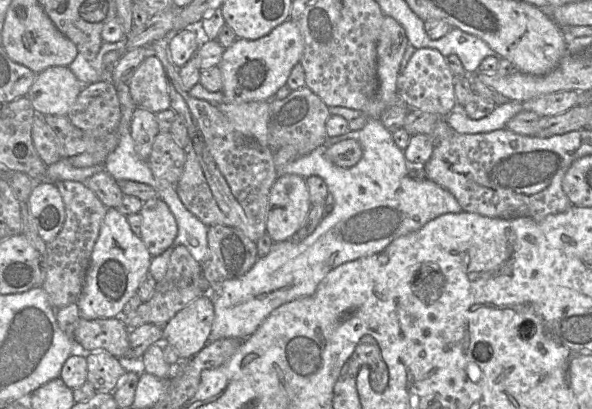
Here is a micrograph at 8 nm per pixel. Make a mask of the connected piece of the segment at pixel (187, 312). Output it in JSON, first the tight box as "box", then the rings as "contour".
{"box":[162,295,213,360],"contour":[[[202,295],[162,327],[163,338],[176,350],[180,360],[190,360],[209,342],[213,321],[212,297]]]}

